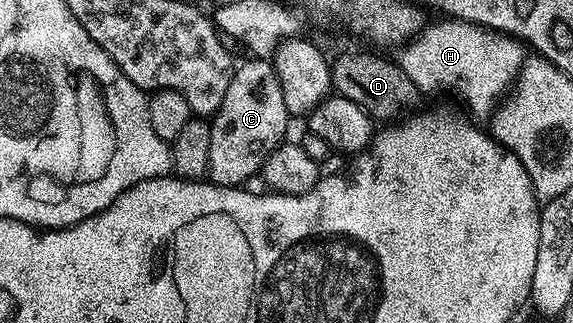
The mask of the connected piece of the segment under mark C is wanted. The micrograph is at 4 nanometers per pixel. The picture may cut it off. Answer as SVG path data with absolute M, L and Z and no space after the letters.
M253 58L236 67L233 79L227 88L227 96L223 96L223 104L209 122L211 132L211 160L208 177L219 186L244 187L249 177L255 177L264 167L265 162L286 141L285 133L289 130L291 116L287 112L287 104L283 104L283 88L279 84L279 76L272 61Z

